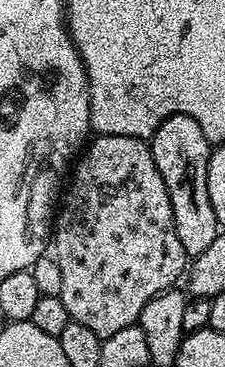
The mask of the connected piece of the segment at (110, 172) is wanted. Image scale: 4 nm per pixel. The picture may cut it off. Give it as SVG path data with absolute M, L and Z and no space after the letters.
M95 135L85 145L69 173L56 212L52 255L60 262L60 296L71 320L80 322L80 326L88 326L88 330L96 330L96 334L103 338L116 334L116 330L135 327L140 310L144 310L152 298L175 287L181 276L183 279L188 257L176 235L168 186L164 186L164 178L160 178L160 170L156 170L146 140Z

